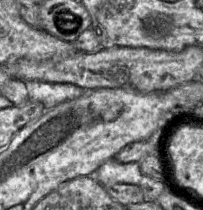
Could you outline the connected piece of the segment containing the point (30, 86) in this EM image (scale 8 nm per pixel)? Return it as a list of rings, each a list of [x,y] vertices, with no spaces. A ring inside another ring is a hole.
[[[26,81],[25,85],[29,100],[42,103],[45,109],[78,98],[86,91],[75,84],[58,82]]]

